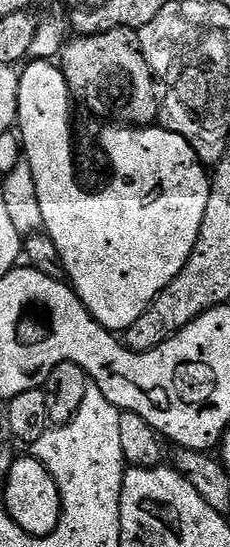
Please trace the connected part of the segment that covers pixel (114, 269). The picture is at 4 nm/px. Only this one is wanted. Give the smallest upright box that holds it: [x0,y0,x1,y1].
[17,61,211,335]

